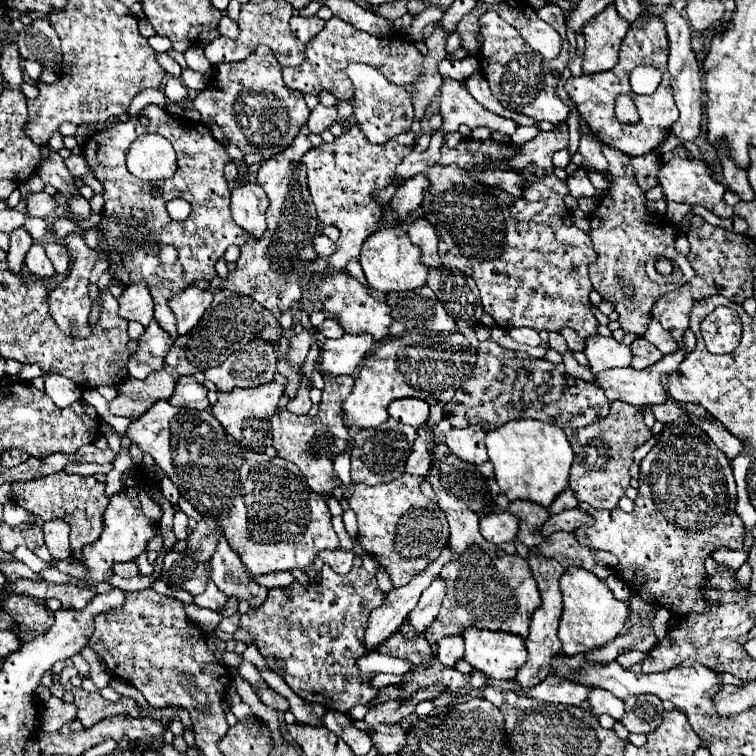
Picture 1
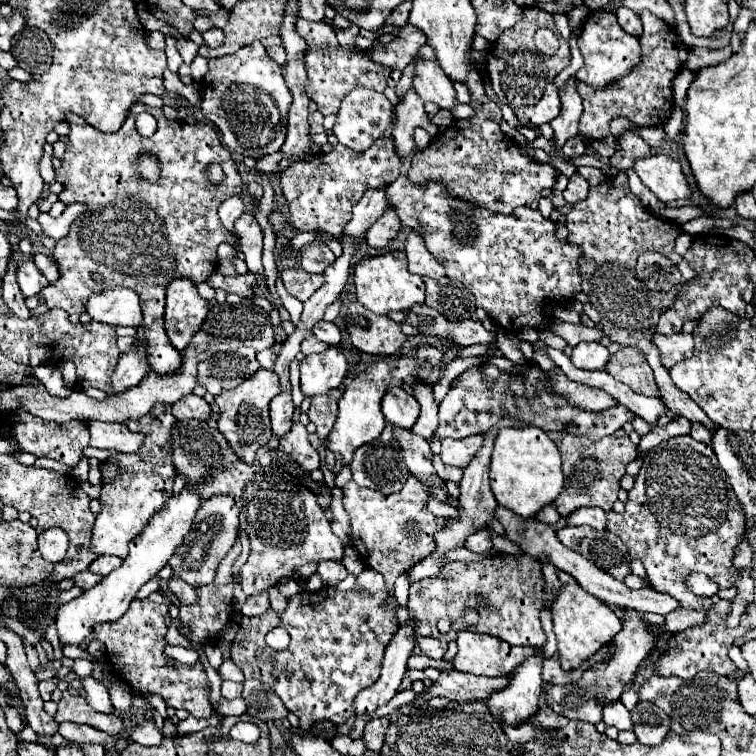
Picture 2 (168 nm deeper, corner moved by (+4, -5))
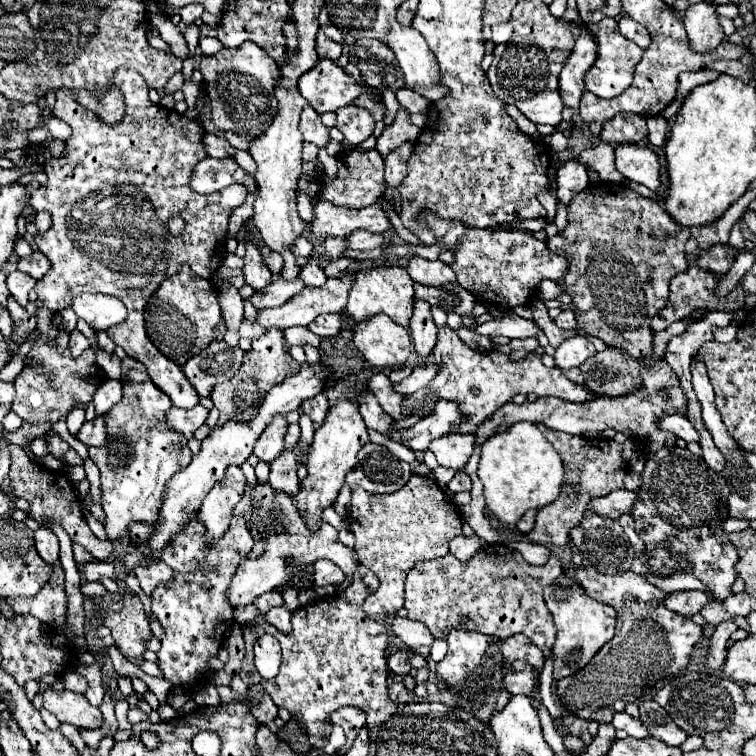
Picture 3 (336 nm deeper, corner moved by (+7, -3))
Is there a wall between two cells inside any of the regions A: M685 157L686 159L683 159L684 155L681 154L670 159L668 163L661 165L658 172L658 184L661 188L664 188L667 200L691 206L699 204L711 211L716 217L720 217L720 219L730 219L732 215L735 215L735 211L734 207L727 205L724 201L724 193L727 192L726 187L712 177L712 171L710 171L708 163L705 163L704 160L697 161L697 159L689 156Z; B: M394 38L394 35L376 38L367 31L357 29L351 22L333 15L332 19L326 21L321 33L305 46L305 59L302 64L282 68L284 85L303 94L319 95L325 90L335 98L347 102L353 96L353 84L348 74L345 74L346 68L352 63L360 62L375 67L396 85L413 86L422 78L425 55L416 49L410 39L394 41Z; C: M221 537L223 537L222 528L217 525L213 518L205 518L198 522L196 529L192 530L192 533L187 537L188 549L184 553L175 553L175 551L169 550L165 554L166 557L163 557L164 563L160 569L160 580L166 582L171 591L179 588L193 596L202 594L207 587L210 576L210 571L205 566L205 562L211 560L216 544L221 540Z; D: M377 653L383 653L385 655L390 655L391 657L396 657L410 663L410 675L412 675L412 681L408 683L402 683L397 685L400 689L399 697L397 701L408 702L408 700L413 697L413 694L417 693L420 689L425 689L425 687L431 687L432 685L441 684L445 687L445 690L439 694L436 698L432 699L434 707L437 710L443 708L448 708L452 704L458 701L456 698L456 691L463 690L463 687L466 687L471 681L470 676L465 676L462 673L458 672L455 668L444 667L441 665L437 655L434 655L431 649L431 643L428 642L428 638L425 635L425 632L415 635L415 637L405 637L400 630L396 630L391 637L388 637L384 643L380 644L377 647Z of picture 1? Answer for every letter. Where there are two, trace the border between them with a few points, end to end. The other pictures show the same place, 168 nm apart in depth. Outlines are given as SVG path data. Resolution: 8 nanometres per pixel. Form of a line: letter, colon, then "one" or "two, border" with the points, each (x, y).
A: one
B: one
C: one
D: one

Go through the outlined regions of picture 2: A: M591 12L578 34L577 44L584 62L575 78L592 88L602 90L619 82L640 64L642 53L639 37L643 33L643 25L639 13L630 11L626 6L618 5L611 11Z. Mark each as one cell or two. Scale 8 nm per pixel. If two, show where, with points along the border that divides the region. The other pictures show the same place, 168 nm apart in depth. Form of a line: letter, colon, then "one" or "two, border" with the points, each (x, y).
A: two, border (614, 10), (617, 22), (628, 33), (638, 38)

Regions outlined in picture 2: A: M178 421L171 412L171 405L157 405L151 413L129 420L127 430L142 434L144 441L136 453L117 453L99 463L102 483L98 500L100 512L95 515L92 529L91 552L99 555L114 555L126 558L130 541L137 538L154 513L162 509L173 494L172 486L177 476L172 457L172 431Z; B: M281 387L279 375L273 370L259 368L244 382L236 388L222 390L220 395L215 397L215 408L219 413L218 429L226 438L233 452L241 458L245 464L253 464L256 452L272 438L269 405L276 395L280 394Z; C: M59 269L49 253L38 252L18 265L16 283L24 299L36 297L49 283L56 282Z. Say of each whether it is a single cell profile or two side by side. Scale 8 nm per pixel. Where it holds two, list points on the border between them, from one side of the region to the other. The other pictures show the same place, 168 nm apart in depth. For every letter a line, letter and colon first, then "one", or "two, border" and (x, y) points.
A: one
B: one
C: two, border (32, 258), (35, 267), (49, 282)

